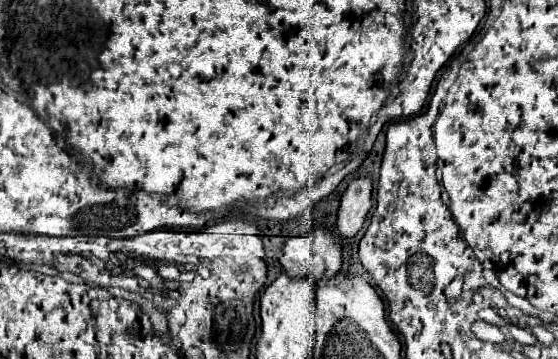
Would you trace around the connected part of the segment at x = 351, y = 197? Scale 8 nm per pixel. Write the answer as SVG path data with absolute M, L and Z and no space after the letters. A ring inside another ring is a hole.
M357 177L345 191L337 215L337 233L343 239L351 239L363 227L371 209L371 179Z

